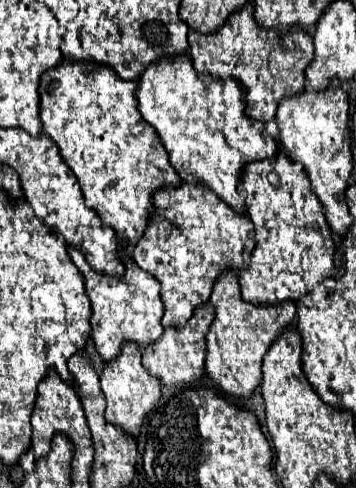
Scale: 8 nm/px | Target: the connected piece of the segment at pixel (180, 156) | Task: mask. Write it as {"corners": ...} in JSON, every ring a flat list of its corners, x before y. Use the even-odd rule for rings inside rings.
{"corners":[[181,56,151,64,141,76,137,98,141,116,161,136,181,180,205,184,237,214,243,214,245,202,237,190,243,168,257,160,275,160,279,152,279,142,265,130,265,124,245,116,243,84,199,74,191,58]]}

